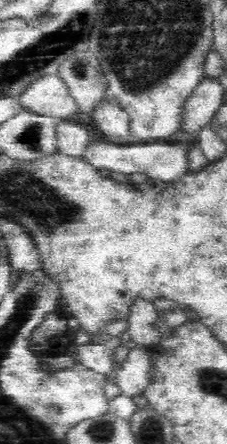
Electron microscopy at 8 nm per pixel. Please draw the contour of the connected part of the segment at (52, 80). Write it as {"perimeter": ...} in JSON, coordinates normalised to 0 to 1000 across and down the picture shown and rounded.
{"perimeter":[[[256,164],[181,176],[79,221],[106,245],[251,270],[300,268],[308,259],[357,252],[330,221],[308,214],[282,185],[256,176]]]}

